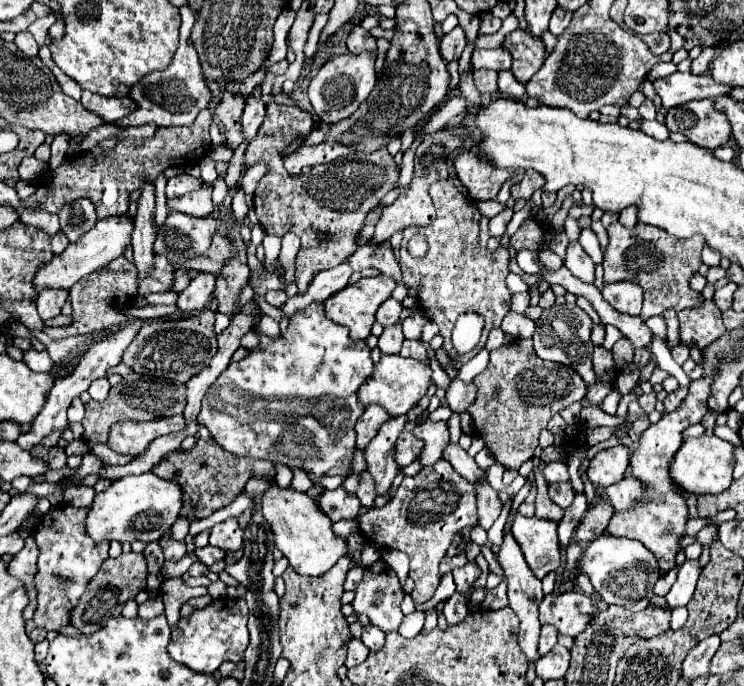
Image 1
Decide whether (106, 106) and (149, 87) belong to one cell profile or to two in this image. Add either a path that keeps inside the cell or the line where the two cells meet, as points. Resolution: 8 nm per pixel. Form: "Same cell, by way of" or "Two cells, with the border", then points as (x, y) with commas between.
Two cells, with the border (115, 124), (117, 121), (124, 119), (125, 117), (127, 117), (127, 115), (130, 115), (135, 110), (136, 103), (132, 99), (129, 99), (128, 96)

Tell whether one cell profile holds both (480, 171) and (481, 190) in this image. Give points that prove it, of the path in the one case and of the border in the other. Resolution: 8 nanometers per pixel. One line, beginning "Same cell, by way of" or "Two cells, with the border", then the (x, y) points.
Same cell, by way of (479, 181)

